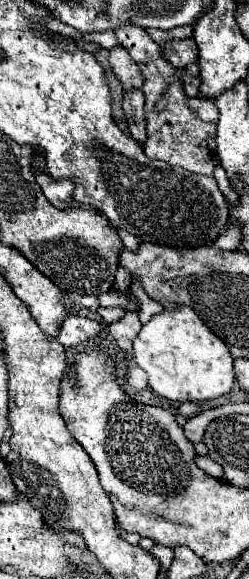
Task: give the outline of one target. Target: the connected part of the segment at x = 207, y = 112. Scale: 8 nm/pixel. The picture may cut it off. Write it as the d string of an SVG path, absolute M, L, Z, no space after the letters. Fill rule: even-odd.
M188 98L190 108L206 122L216 122L218 120L218 112L216 112L216 104L210 100L202 100L202 98Z

